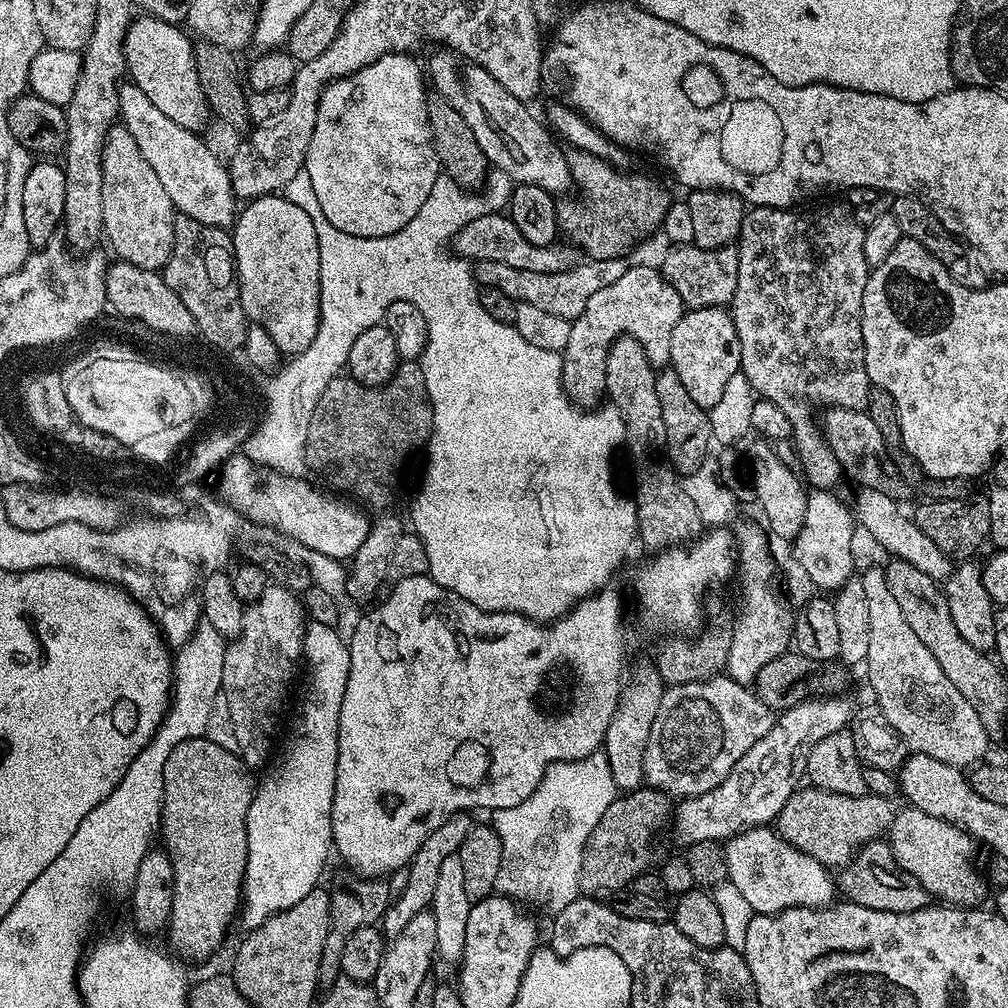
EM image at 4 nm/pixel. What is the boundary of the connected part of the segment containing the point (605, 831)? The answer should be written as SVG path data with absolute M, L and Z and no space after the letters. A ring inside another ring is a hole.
M641 786L631 794L620 794L614 802L610 802L610 807L606 809L606 814L602 814L602 818L598 821L598 826L594 826L594 834L590 834L590 838L586 842L584 847L584 853L582 854L582 874L580 875L580 890L585 896L593 898L608 898L611 892L620 892L623 888L627 889L634 882L634 878L638 878L642 873L649 871L653 867L652 865L652 839L659 834L660 831L665 831L666 825L669 823L670 817L674 811L673 801L670 799L668 793L661 792L658 788L650 788L647 786Z

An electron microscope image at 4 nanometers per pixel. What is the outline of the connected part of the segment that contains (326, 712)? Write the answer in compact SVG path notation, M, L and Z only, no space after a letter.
M309 623L304 629L304 655L303 659L312 663L312 681L308 684L308 693L304 696L304 705L300 708L300 721L296 724L296 729L288 736L288 741L284 744L284 749L275 753L274 759L263 769L264 777L259 777L252 793L250 810L248 811L248 857L246 858L246 874L244 875L244 895L239 919L248 923L249 929L262 926L264 920L268 920L275 912L286 910L294 906L294 902L302 902L310 890L314 890L321 883L320 875L324 872L324 863L328 860L328 852L333 851L332 842L332 803L334 802L334 782L336 781L336 763L338 762L338 714L342 710L342 698L346 694L346 678L350 678L350 654L348 653L348 640L339 636L339 631L330 626Z

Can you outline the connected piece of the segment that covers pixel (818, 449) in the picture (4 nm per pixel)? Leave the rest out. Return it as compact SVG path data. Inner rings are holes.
M848 206L844 208L816 208L813 212L796 212L800 210L789 210L786 208L758 208L753 207L751 210L745 211L744 221L740 227L740 239L738 241L738 247L736 253L738 254L738 290L734 290L734 298L730 305L730 311L732 313L732 321L734 322L734 330L738 330L738 346L740 347L740 372L742 376L748 379L750 387L756 391L757 397L774 402L778 406L782 406L782 410L786 410L786 418L790 418L790 426L792 427L792 440L794 445L796 444L796 456L800 459L798 463L799 471L802 473L803 479L807 481L813 489L829 489L836 490L840 484L840 476L842 477L842 469L838 458L834 456L834 450L830 448L824 437L821 425L812 421L812 408L808 404L820 404L819 406L827 406L829 408L858 408L863 409L868 403L870 395L870 385L868 383L868 375L866 374L866 362L864 361L864 343L862 342L862 294L866 290L866 282L868 281L868 273L870 271L870 265L866 262L866 252L864 250L864 230L865 228L858 223L854 215L853 209Z

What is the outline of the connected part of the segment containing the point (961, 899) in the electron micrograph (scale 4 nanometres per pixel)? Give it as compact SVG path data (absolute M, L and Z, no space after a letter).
M904 806L886 831L886 839L892 846L898 866L902 866L906 874L914 874L931 897L938 896L945 905L962 908L975 908L985 903L984 895L990 884L985 877L985 881L980 877L976 869L978 844L959 824L951 824L948 820L936 818L934 814Z

